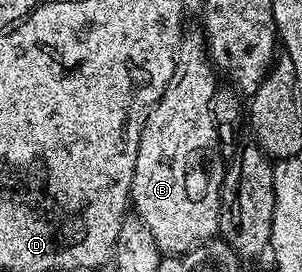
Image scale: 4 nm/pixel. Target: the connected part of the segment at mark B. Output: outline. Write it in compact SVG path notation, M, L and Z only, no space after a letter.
M185 32L180 39L173 78L159 103L145 121L138 143L137 163L131 190L131 208L147 227L154 243L164 255L183 255L211 242L220 228L220 185L224 181L225 162L220 162L222 146L216 138L216 120L212 114L212 100L218 88L218 74L208 55L208 42L203 32Z

